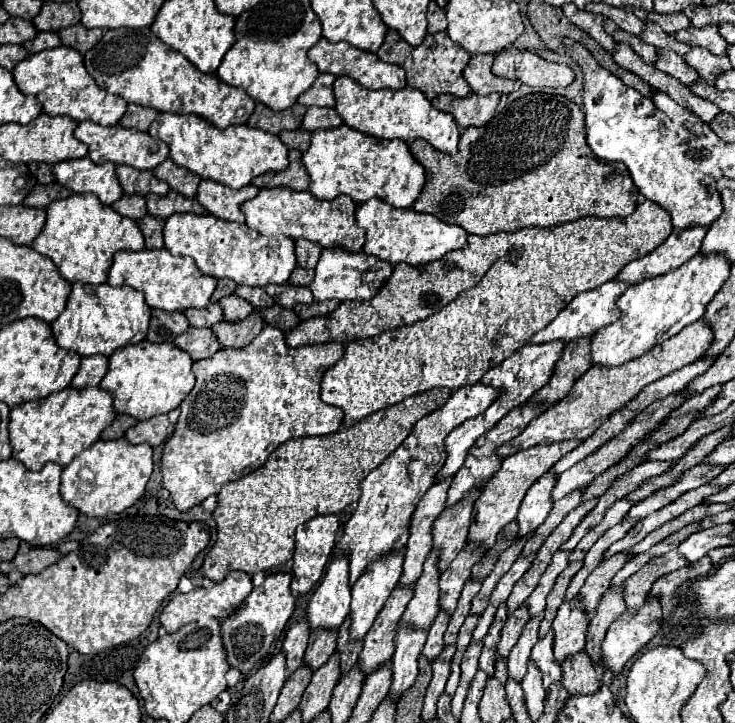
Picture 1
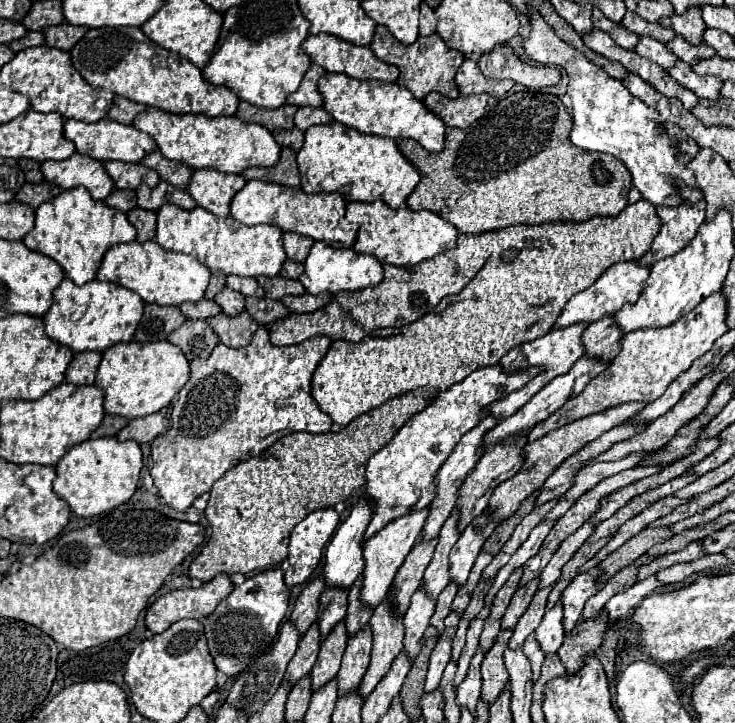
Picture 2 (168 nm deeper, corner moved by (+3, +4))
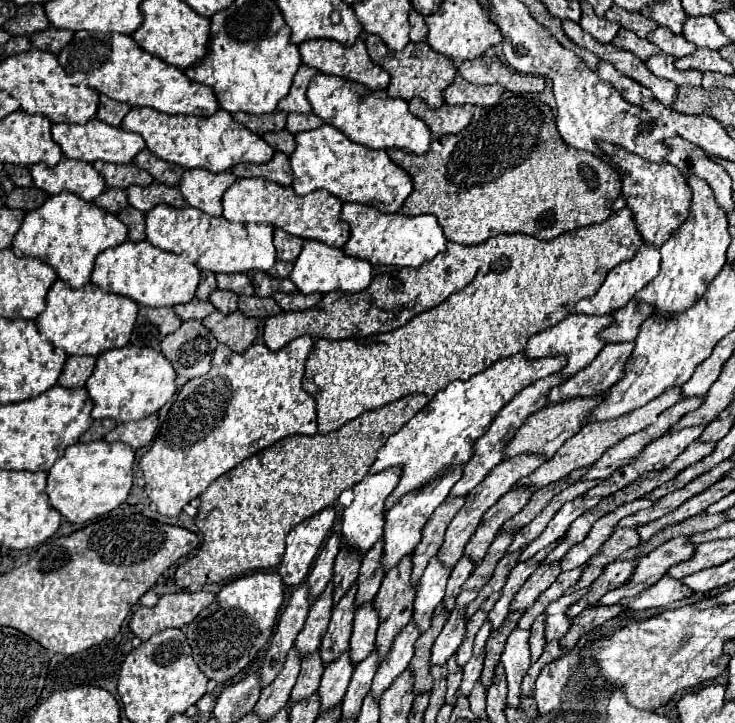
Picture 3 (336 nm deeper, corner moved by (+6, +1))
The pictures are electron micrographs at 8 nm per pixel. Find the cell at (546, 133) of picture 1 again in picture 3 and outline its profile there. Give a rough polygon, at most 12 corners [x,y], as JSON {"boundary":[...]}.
{"boundary":[[516,95],[424,155],[408,217],[446,239],[606,221],[620,177]]}

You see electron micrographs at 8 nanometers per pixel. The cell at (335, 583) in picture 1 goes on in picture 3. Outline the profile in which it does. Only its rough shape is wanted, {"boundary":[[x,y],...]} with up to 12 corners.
{"boundary":[[400,467],[352,487],[342,543],[364,555],[384,529],[386,497]]}

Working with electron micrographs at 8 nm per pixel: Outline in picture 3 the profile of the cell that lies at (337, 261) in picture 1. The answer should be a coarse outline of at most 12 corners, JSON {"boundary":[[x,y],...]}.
{"boundary":[[304,241],[290,281],[302,293],[360,293],[372,265]]}

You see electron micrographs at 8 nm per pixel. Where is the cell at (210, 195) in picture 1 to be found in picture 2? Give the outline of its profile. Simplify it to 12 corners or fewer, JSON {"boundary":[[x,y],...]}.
{"boundary":[[195,170],[187,192],[205,210],[227,218],[247,180]]}

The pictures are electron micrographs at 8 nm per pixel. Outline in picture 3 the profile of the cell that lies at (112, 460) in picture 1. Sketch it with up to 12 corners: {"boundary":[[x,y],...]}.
{"boundary":[[74,443],[48,471],[52,509],[86,523],[132,487],[126,443]]}

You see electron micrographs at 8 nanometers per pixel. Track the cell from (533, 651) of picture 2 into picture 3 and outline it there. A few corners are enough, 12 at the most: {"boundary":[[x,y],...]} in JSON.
{"boundary":[[544,613],[536,617],[530,637],[532,661],[542,655]]}

